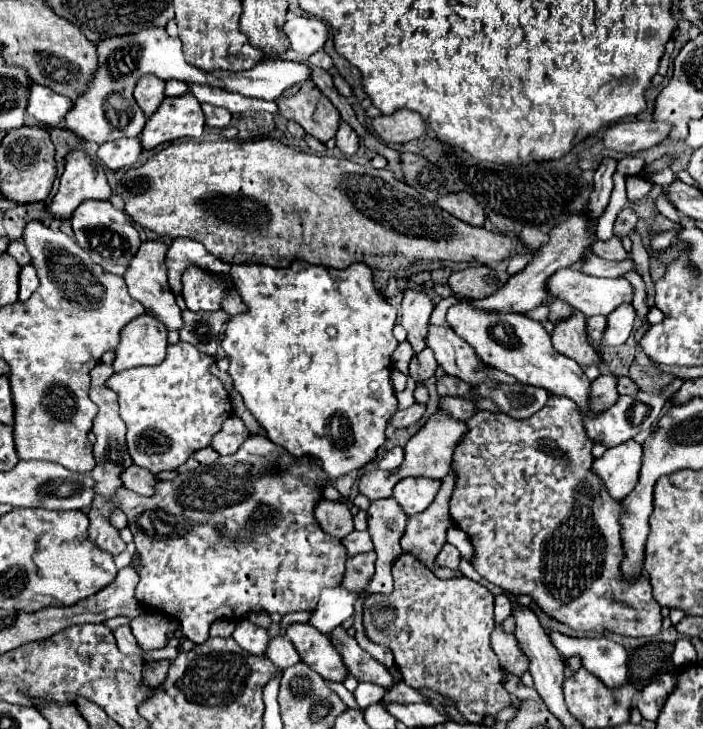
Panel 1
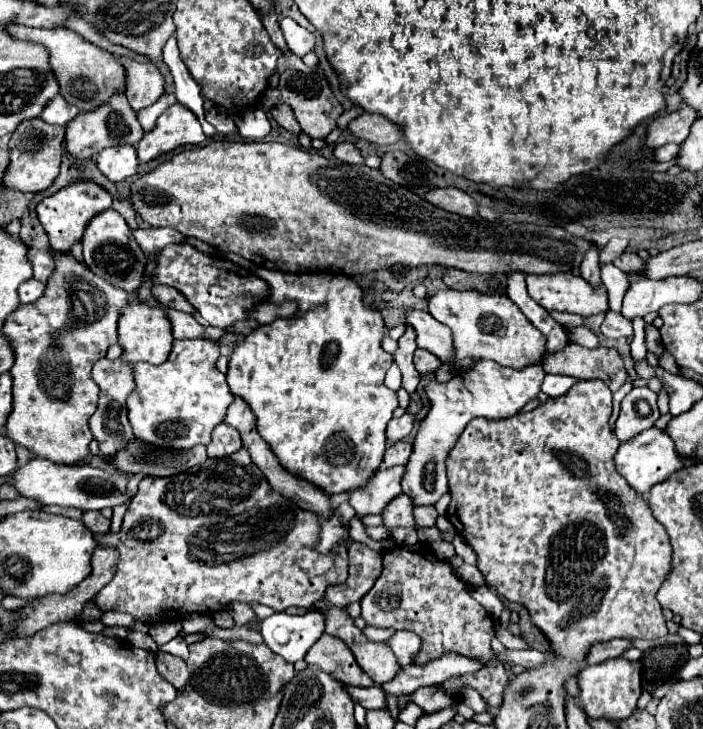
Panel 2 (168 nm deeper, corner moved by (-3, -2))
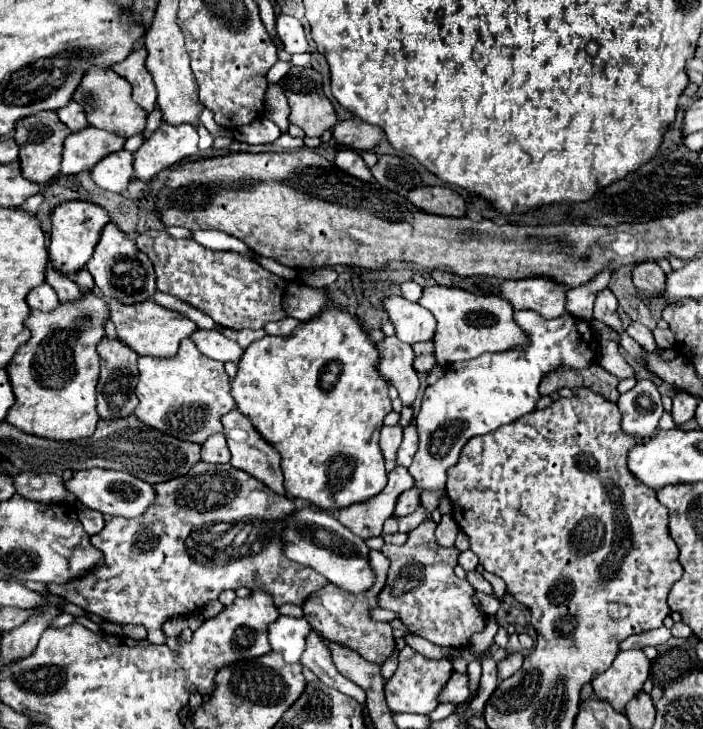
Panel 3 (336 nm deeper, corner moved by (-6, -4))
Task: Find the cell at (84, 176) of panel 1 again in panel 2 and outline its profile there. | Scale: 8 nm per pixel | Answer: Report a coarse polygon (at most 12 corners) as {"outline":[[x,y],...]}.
{"outline":[[75,182],[37,204],[53,254],[69,254],[111,194]]}

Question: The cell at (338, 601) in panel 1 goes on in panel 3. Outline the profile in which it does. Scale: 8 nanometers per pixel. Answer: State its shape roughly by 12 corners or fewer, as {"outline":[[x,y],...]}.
{"outline":[[278,616],[268,628],[274,652],[300,662],[314,628],[306,618]]}

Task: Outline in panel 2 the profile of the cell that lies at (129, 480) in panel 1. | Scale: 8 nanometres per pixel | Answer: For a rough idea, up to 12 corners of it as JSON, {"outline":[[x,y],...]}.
{"outline":[[71,254],[5,320],[7,436],[53,462],[91,456],[91,366],[129,294]]}

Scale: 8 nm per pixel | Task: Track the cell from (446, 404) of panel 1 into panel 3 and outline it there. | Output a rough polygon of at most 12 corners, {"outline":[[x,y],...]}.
{"outline":[[514,312],[526,350],[450,364],[424,390],[418,490],[476,434],[532,412],[540,380],[596,358],[590,322]]}

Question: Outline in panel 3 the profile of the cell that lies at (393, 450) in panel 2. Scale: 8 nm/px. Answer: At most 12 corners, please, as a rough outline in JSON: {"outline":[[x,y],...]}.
{"outline":[[416,426],[404,428],[396,464],[408,468],[416,450]]}

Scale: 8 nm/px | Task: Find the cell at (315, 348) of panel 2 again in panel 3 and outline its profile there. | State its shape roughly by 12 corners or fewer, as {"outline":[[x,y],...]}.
{"outline":[[330,304],[232,396],[322,510],[384,490],[378,350]]}

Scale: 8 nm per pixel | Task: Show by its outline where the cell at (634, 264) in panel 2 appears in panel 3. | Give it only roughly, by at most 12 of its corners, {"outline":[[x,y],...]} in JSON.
{"outline":[[656,262],[634,266],[632,282],[656,296],[664,288],[664,272]]}

